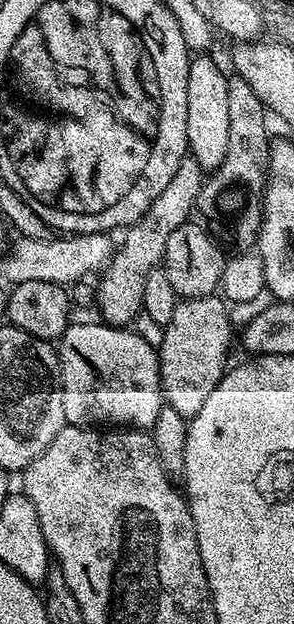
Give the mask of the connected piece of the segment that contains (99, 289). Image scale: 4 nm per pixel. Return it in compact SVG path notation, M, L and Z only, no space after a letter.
M192 157L179 161L179 169L171 176L167 189L151 201L147 213L139 217L134 223L124 228L125 240L119 243L109 266L100 272L101 279L95 283L95 307L101 310L100 318L105 321L133 321L143 311L144 287L152 270L160 268L165 258L167 240L179 225L190 222L194 214L197 198L201 192L201 185L207 178L206 172L201 170Z

